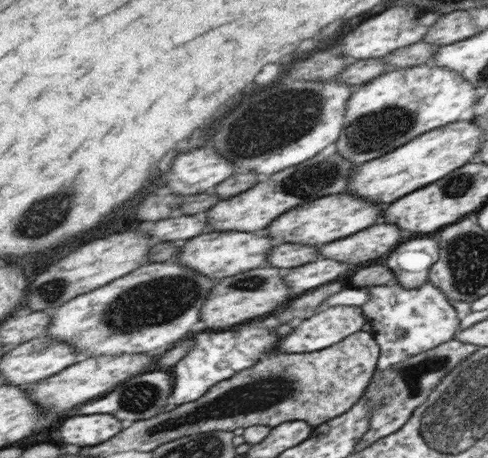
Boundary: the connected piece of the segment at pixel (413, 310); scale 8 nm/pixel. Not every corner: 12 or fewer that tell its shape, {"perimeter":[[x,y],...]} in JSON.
{"perimeter":[[428,281],[366,287],[377,369],[454,339],[461,319]]}

